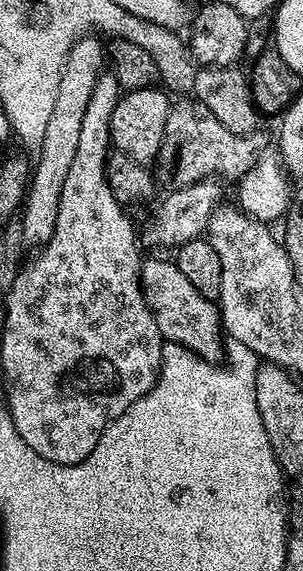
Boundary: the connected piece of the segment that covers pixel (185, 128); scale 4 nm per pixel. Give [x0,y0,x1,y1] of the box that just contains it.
[154,97,269,189]

